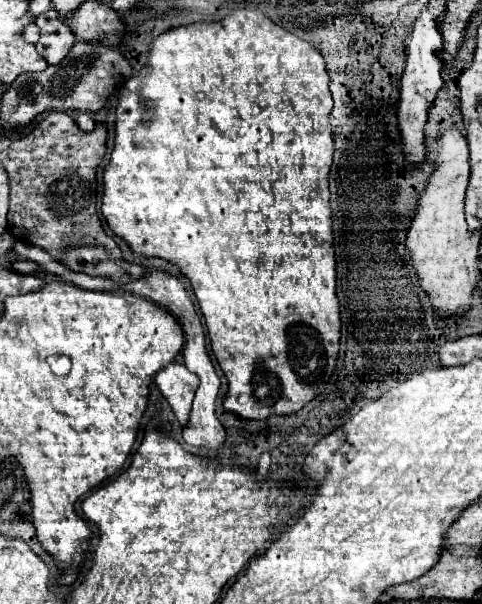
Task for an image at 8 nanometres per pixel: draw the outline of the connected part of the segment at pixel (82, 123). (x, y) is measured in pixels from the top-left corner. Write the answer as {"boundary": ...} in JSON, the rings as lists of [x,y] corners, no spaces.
{"boundary":[[[76,111],[74,113],[74,121],[76,121],[76,125],[82,129],[82,131],[90,131],[90,129],[94,129],[94,119],[92,119],[92,115],[88,115],[88,113],[84,113],[84,111]]]}

